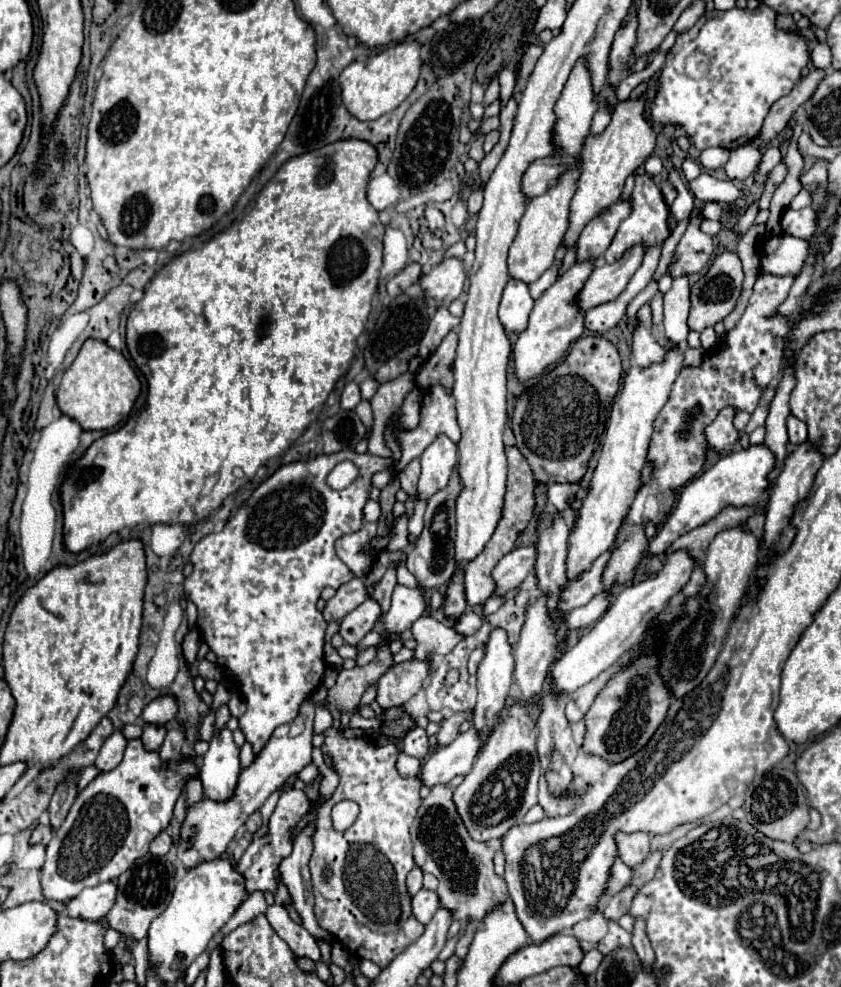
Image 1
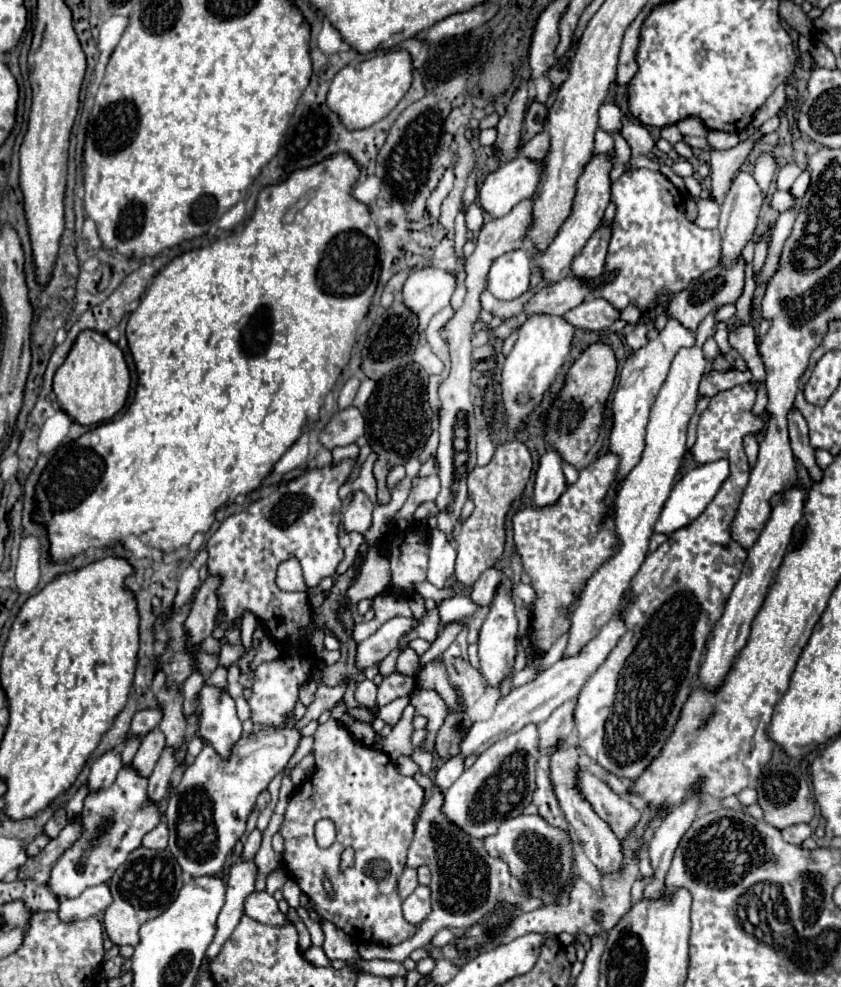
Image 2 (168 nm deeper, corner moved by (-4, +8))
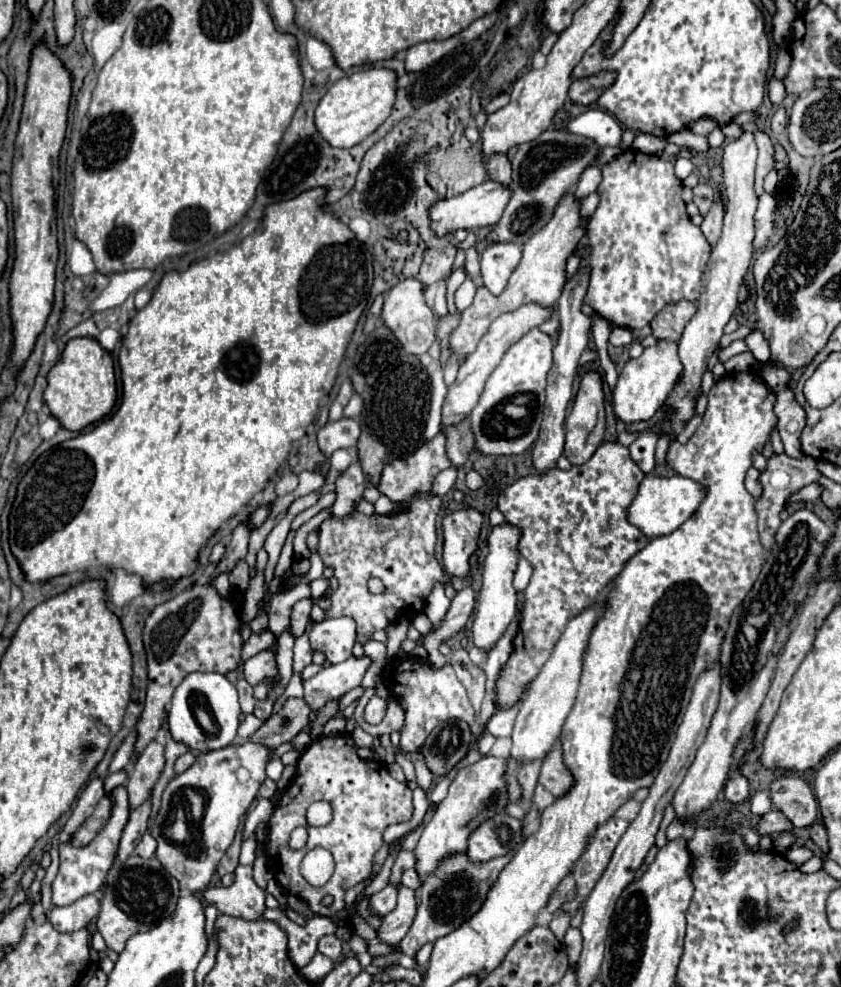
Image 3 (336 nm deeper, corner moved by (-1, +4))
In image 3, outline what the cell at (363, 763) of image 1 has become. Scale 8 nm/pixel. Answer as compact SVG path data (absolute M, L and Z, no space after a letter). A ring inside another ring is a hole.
M347 734L337 736L323 736L319 740L313 740L307 750L301 754L297 764L297 776L281 796L271 820L269 820L269 840L267 840L267 854L269 854L269 868L275 874L281 888L289 894L295 894L303 898L311 912L319 916L335 916L341 910L349 910L353 916L359 914L373 930L381 926L383 916L371 912L371 896L359 896L353 906L347 906L343 900L345 888L355 886L359 882L373 878L373 858L377 850L383 846L383 830L389 824L411 820L413 816L413 800L411 800L411 788L405 782L397 782L387 766L379 760L363 760L355 754L353 742L347 738ZM325 800L333 808L333 820L331 824L323 828L309 826L309 840L307 848L325 848L333 854L335 860L335 872L331 880L323 888L311 886L299 872L303 850L293 852L287 848L289 834L297 826L307 826L305 810L311 802ZM325 894L331 894L335 898L333 906L325 908L321 906L321 898Z

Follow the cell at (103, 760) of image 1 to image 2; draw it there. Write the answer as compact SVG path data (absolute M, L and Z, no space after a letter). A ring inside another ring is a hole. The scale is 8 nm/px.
M116 750L100 756L90 768L88 792L96 792L96 790L104 790L104 788L112 786L120 768L122 768L122 760L120 760L120 754Z

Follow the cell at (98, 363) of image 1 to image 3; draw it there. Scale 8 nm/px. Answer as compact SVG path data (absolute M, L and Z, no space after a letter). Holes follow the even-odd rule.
M73 338L67 342L59 362L49 370L45 402L63 428L79 432L105 418L117 402L117 382L111 354L95 338Z

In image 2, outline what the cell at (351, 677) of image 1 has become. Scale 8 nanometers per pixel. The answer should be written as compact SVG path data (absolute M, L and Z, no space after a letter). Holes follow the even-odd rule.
M342 682L334 688L328 688L324 684L318 686L316 694L314 694L314 700L310 702L310 706L306 708L306 714L296 722L296 728L304 728L308 722L312 720L318 720L318 716L324 712L324 710L330 710L338 700L342 700L344 692L346 692L346 684L348 682Z

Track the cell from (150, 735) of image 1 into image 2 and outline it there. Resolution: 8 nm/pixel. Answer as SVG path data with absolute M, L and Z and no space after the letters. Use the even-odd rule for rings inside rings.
M148 732L148 734L142 738L142 744L140 744L140 748L138 748L136 756L134 756L132 768L134 768L140 776L148 778L148 776L152 774L158 758L160 758L162 750L164 750L164 734L162 734L162 732Z

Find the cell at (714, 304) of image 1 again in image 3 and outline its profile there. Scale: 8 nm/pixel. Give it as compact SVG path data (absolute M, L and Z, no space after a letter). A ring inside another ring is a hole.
M681 300L677 304L667 304L653 320L651 320L651 332L655 338L663 340L679 340L685 324L693 318L697 312L697 304L689 300Z

